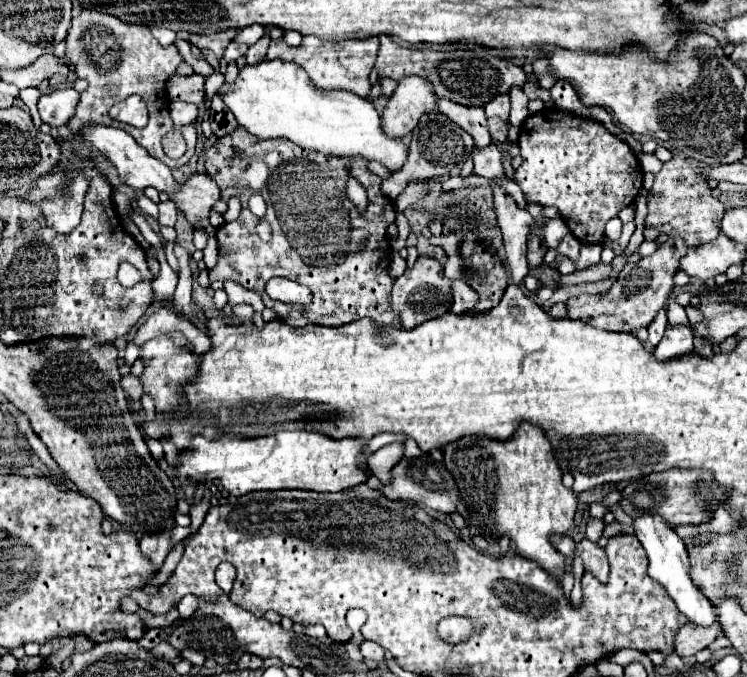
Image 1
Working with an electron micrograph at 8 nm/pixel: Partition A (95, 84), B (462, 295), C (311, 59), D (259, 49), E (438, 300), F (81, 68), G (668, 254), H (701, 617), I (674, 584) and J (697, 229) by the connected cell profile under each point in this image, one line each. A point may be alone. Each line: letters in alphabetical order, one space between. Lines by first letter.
A F
B
C
D
E
G
H I
J

